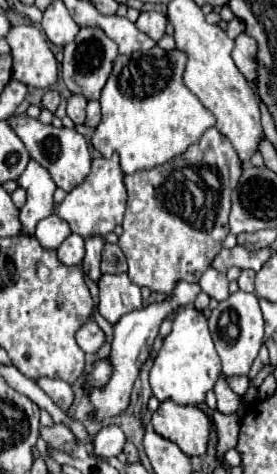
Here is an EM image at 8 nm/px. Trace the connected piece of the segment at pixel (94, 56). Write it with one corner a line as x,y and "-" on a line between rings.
83,27
77,37
65,45
63,51
63,81
71,93
83,93
87,99
99,99
99,93
111,73
113,61
119,55
117,43
113,43
99,27

